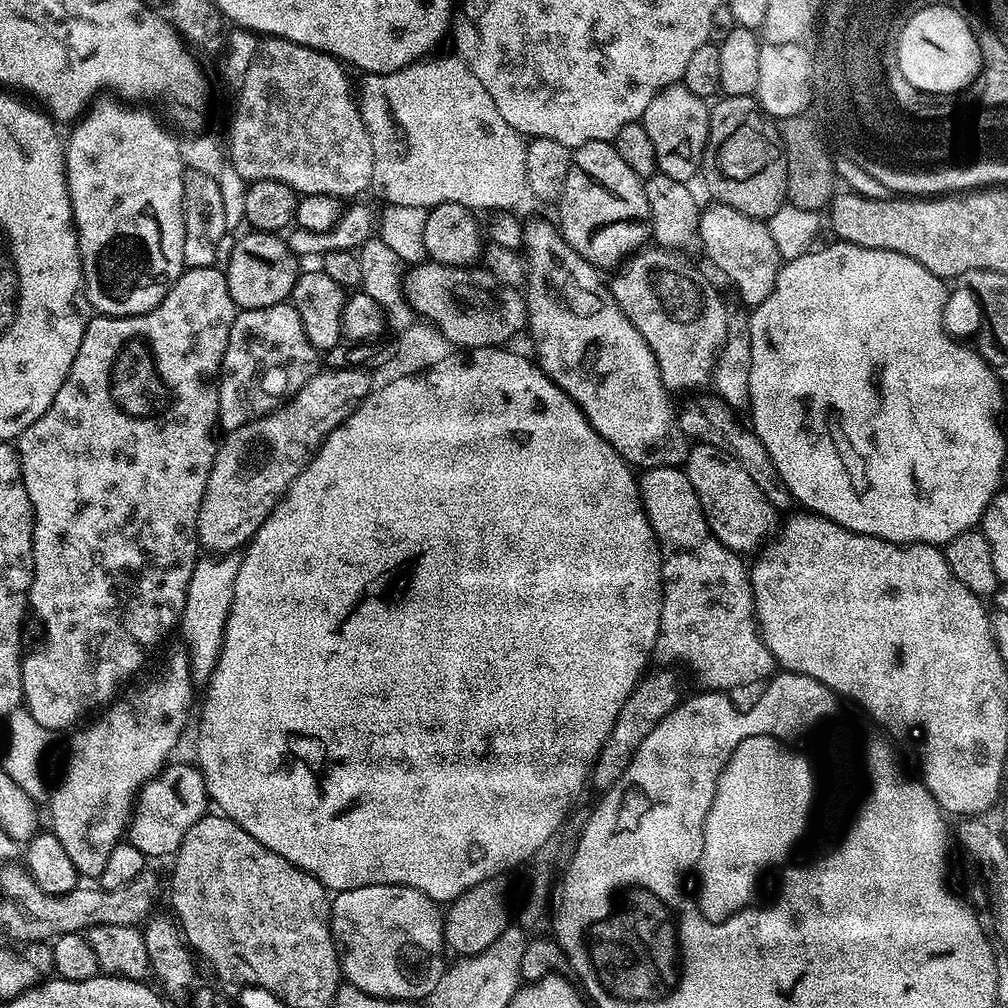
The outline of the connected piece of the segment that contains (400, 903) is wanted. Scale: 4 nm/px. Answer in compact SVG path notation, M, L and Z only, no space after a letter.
M405 884L358 886L354 890L335 893L330 900L330 923L343 979L378 998L413 1002L426 999L435 988L437 991L441 987L446 971L444 917L437 901Z

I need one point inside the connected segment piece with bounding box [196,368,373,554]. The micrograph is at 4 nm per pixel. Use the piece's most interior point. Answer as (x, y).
(257, 462)

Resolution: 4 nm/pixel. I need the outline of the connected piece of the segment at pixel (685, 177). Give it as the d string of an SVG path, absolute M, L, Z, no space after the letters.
M683 83L663 88L646 106L642 123L650 142L654 142L656 166L659 172L675 180L691 181L691 176L701 171L704 147L708 141L709 105L705 97L694 94Z

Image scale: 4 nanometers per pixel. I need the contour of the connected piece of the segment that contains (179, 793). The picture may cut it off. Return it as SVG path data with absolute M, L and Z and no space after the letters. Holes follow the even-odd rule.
M176 764L165 767L154 780L148 781L138 793L131 821L126 829L127 839L145 858L171 857L180 848L186 830L194 826L209 811L210 801L199 767ZM173 767L173 768L172 768Z

